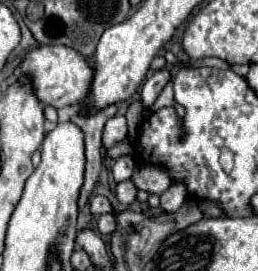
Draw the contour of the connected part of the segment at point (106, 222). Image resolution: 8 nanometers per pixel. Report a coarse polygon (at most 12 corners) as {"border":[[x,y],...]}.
{"border":[[101,215],[97,221],[101,235],[111,235],[115,229],[113,215]]}

